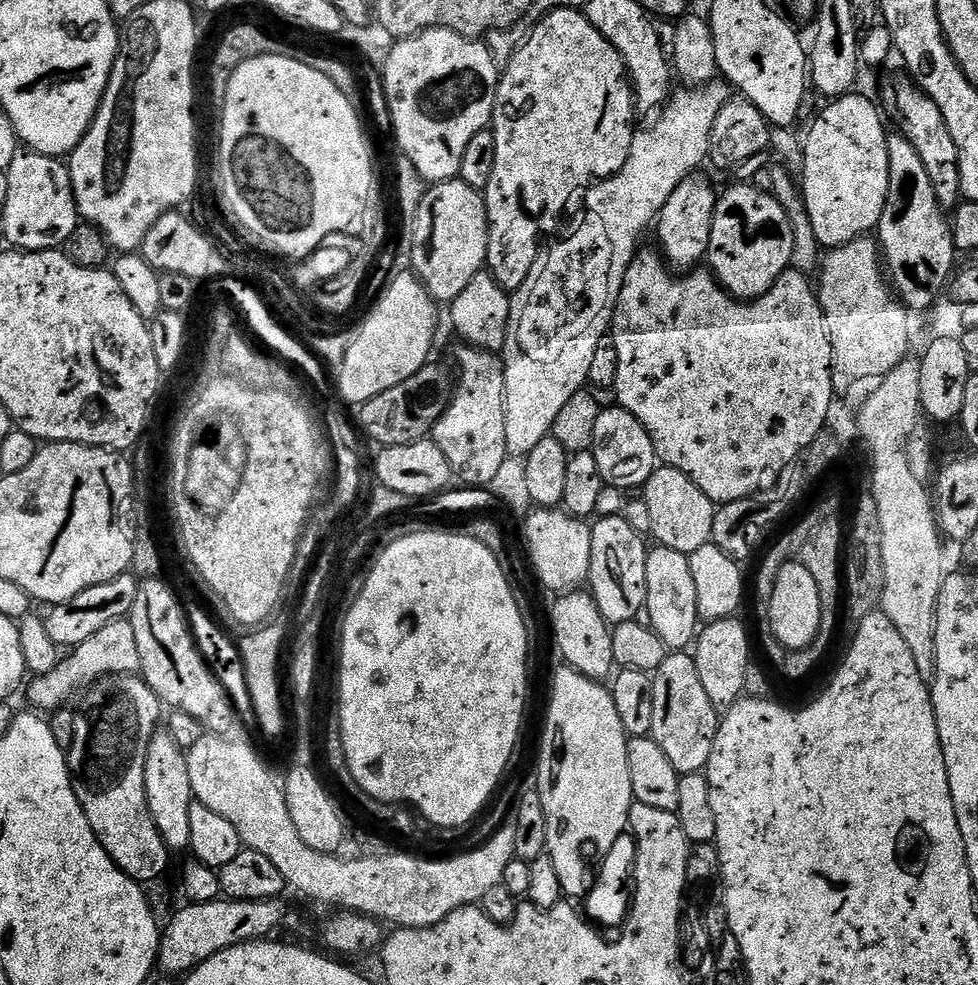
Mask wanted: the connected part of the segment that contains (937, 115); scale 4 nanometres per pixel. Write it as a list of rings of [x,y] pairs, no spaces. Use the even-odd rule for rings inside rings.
[[[892,76],[889,80],[881,82],[880,96],[878,95],[879,107],[887,123],[899,135],[908,139],[910,146],[914,146],[914,150],[918,152],[918,158],[922,158],[922,166],[926,166],[928,182],[934,190],[934,198],[941,208],[955,209],[961,199],[960,185],[956,179],[956,147],[952,144],[938,106],[934,106],[931,98],[925,96],[911,79],[901,76]]]

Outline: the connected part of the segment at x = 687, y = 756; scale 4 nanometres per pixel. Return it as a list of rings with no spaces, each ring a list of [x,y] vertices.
[[[684,650],[673,651],[651,679],[654,696],[652,740],[662,746],[666,758],[670,758],[674,770],[681,776],[703,773],[710,762],[710,750],[714,750],[714,738],[722,716],[702,687],[702,678],[698,678],[695,655]]]

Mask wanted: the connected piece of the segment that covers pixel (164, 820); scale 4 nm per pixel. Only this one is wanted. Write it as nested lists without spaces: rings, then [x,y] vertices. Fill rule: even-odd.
[[[167,730],[157,731],[156,736],[150,742],[150,750],[146,750],[146,802],[150,814],[154,818],[154,826],[160,831],[160,837],[165,846],[170,850],[176,848],[187,849],[190,845],[190,806],[194,803],[192,787],[190,786],[190,770],[188,769],[188,757],[183,748],[174,740]]]

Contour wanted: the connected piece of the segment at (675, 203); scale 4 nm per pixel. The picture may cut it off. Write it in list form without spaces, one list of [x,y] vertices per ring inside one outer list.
[[[693,174],[686,177],[666,198],[666,206],[662,206],[659,217],[654,225],[654,233],[660,239],[659,247],[662,249],[662,256],[673,269],[692,270],[696,264],[705,259],[710,246],[710,226],[712,215],[716,209],[718,199],[717,189],[712,189],[712,184],[701,174]]]

